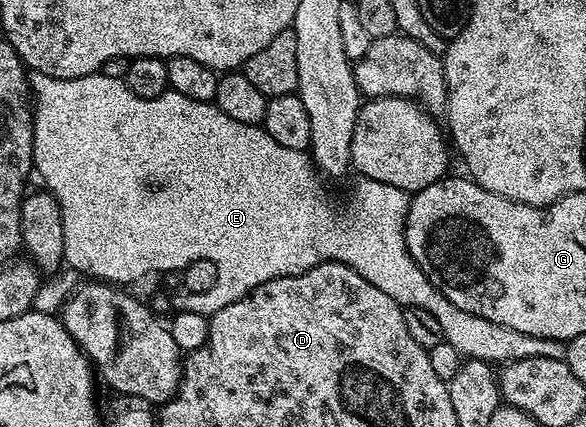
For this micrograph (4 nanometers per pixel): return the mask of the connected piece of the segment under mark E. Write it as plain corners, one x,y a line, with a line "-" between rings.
107,72
89,74
79,78
53,78
43,74
31,73
28,81
32,91
34,115
34,170
42,177
41,185
54,195
54,199
60,204
62,213
62,223
64,224
64,262
67,267
71,266
74,270
83,270
90,280
101,280
107,284
126,284
130,278
130,270
175,270
181,272
186,269
187,262
196,260
212,260
216,264
216,284
208,288
208,292
203,294
183,293
181,309
197,314
207,316
220,312
228,304
236,304
248,292
252,292
260,284
268,280
276,280
284,276
296,276
308,272
321,262
339,262
364,276
368,284
376,284
380,292
392,296
403,308
415,306
416,308
425,308
436,316
440,323
444,341
452,344
456,352
460,352
463,359
475,358
481,362
491,364
505,364
515,362
516,360
532,360
533,358
560,358
566,357
566,343
557,342
555,338
541,338
540,336
528,336
525,332
516,332
513,328
504,328
504,324
492,324
492,320
484,320
484,316
472,316
472,312
464,312
464,308
456,308
448,296
444,296
428,280
428,276
418,267
416,260
408,252
406,243
406,217
410,207
411,195
400,188
392,188
392,184
380,184
380,180
359,177
358,183
354,186
354,191
350,194
350,199
343,206
334,206
332,199
326,195
326,190
322,187
323,179
320,177
320,171
314,165
314,159
304,150
293,150
284,148
281,144
276,144
272,136
261,126
252,124
240,124
240,120
232,120
232,116
224,116
220,108
213,102
201,102
200,100
188,100
175,90
166,90
160,96
155,98
145,98
136,96
126,87
125,81
121,77
113,78

